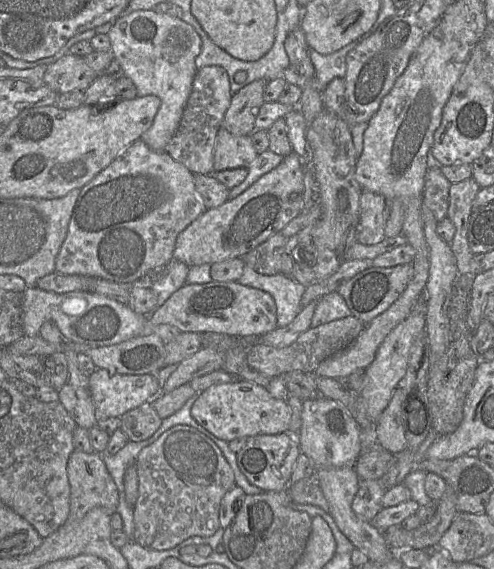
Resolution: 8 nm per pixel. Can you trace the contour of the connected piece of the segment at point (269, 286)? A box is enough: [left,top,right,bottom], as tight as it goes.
[238,265,306,327]

